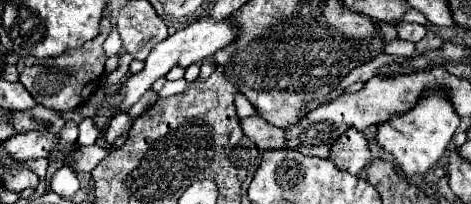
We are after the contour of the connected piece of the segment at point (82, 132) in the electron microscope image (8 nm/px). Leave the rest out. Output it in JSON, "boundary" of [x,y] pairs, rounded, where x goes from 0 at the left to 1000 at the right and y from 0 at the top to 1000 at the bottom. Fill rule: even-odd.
{"boundary":[[[176,578],[168,598],[168,676],[163,676],[163,706],[193,716],[193,706],[202,706],[206,676],[210,676],[210,637],[197,627],[197,588],[193,578]]]}

